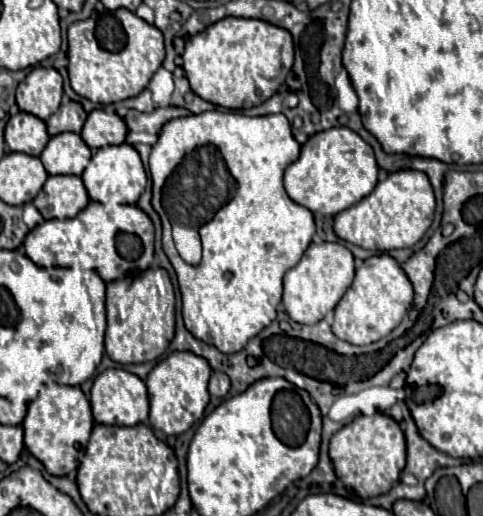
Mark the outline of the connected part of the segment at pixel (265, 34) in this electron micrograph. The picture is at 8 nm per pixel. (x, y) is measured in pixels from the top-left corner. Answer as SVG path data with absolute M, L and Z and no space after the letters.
M225 17L185 43L183 71L191 89L225 109L249 109L265 103L285 83L293 67L293 37L263 19Z

